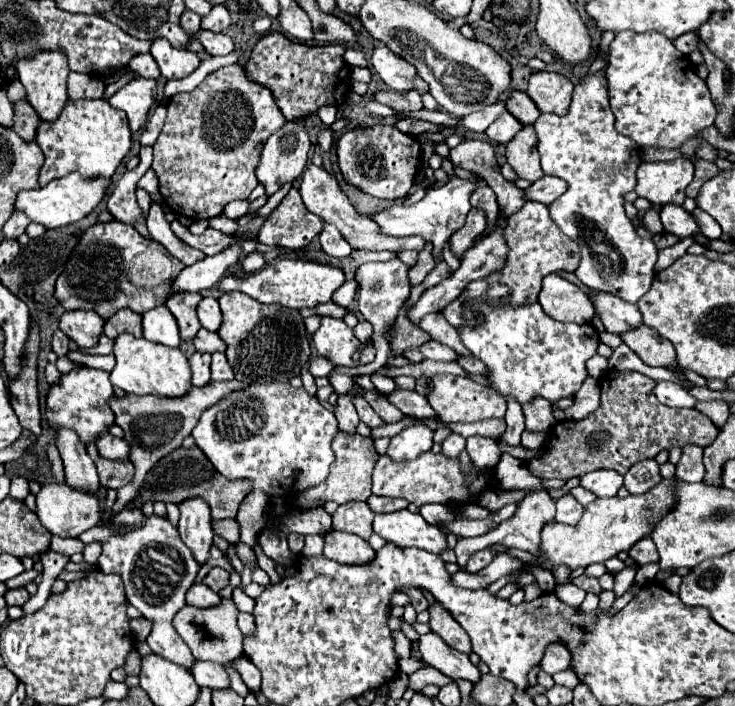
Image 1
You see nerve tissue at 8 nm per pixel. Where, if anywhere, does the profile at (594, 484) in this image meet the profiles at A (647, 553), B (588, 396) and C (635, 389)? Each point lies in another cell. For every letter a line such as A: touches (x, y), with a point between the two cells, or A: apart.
A: apart
B: apart
C: touches (601, 469)

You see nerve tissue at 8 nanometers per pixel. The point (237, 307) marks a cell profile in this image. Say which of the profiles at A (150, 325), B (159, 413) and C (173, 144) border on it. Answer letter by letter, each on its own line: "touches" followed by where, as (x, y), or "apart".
A: apart
B: touches (240, 381)
C: apart

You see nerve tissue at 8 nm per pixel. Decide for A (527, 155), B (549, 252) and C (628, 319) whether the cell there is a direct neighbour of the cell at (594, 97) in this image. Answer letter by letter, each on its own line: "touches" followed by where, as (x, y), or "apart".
A: touches (540, 164)
B: touches (566, 235)
C: touches (614, 295)

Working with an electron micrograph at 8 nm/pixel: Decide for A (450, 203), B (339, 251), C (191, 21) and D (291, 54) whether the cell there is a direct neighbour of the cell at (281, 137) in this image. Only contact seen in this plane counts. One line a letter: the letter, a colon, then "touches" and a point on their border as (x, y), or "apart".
A: apart
B: apart
C: apart
D: touches (296, 118)

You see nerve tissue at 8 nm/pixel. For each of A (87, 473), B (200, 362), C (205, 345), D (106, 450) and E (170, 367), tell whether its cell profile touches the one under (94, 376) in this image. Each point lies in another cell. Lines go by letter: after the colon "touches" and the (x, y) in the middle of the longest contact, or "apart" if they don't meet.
A: touches (70, 429)
B: apart
C: apart
D: touches (100, 436)
E: touches (110, 380)

